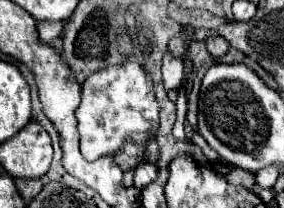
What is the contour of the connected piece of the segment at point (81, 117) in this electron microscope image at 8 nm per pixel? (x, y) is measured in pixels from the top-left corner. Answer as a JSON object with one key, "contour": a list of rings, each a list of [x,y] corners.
{"contour":[[[133,59],[91,73],[81,83],[81,103],[75,117],[81,135],[81,155],[87,161],[113,157],[125,147],[127,139],[145,143],[159,131],[159,103],[155,99],[151,75]]]}

